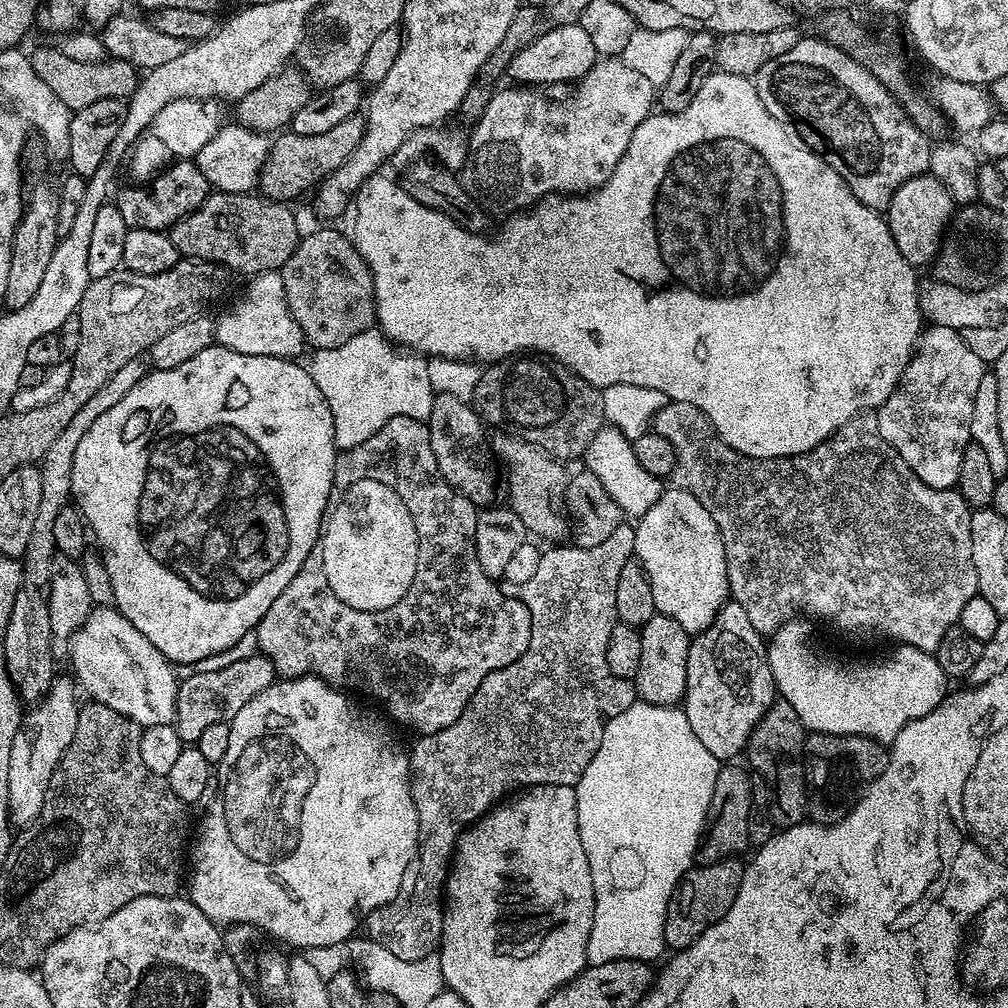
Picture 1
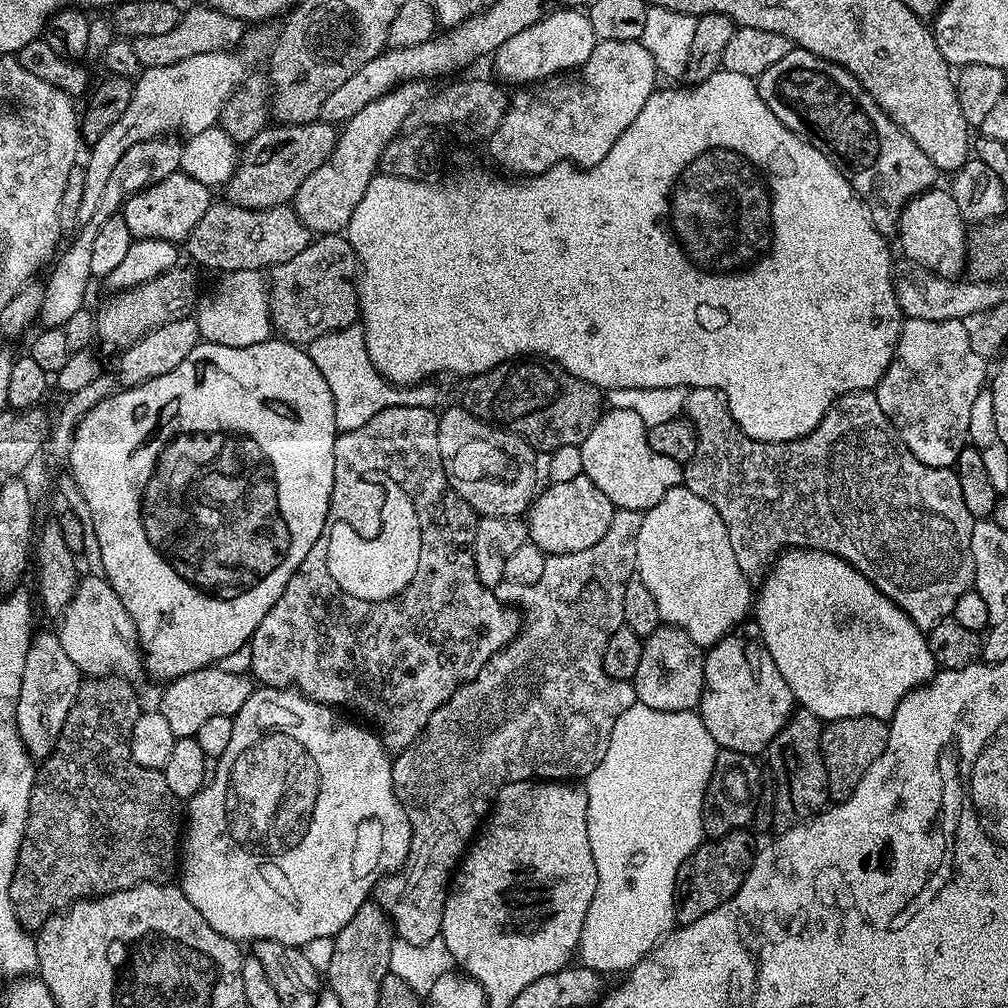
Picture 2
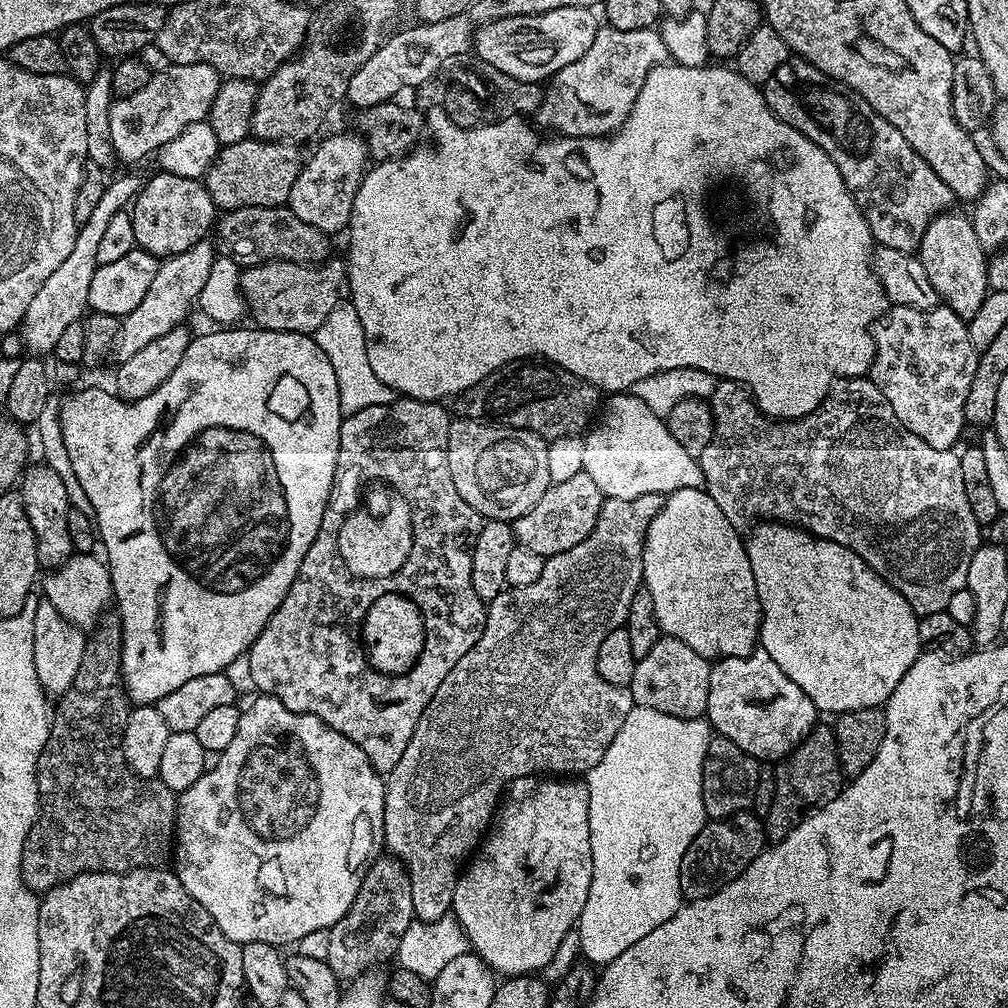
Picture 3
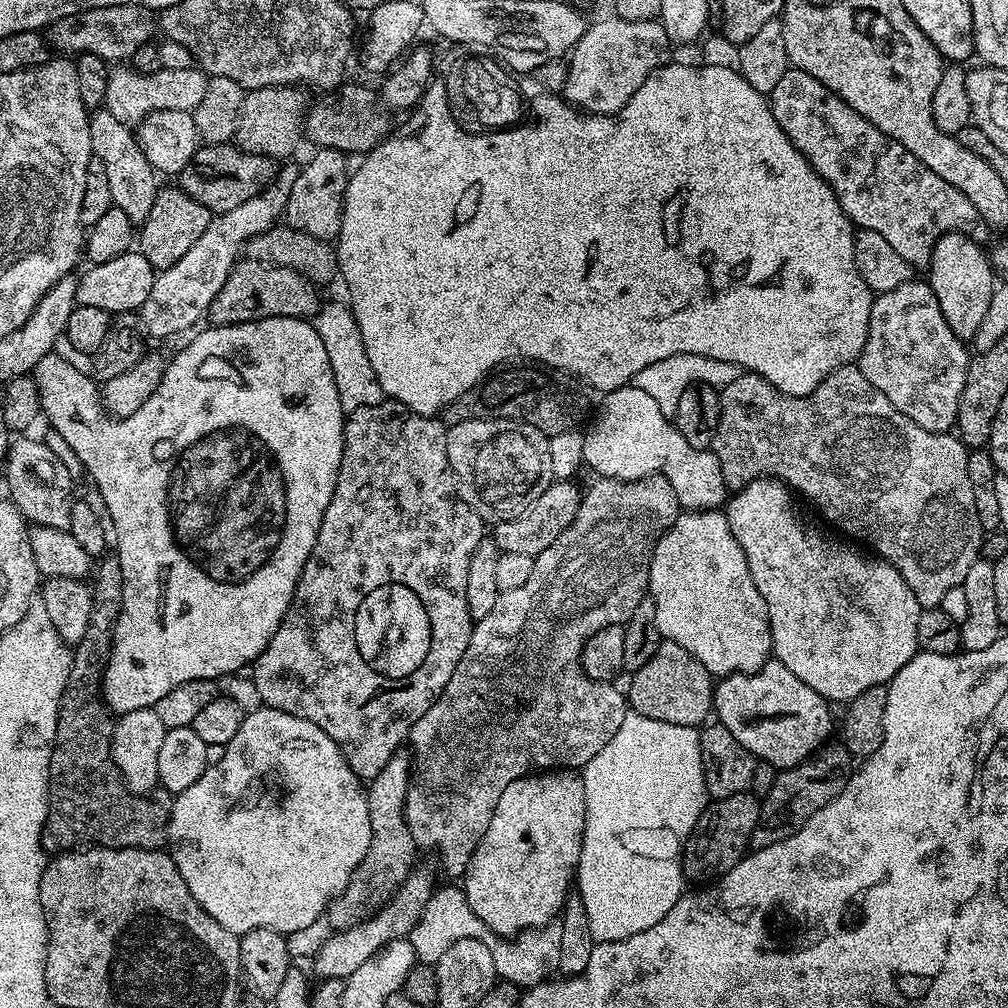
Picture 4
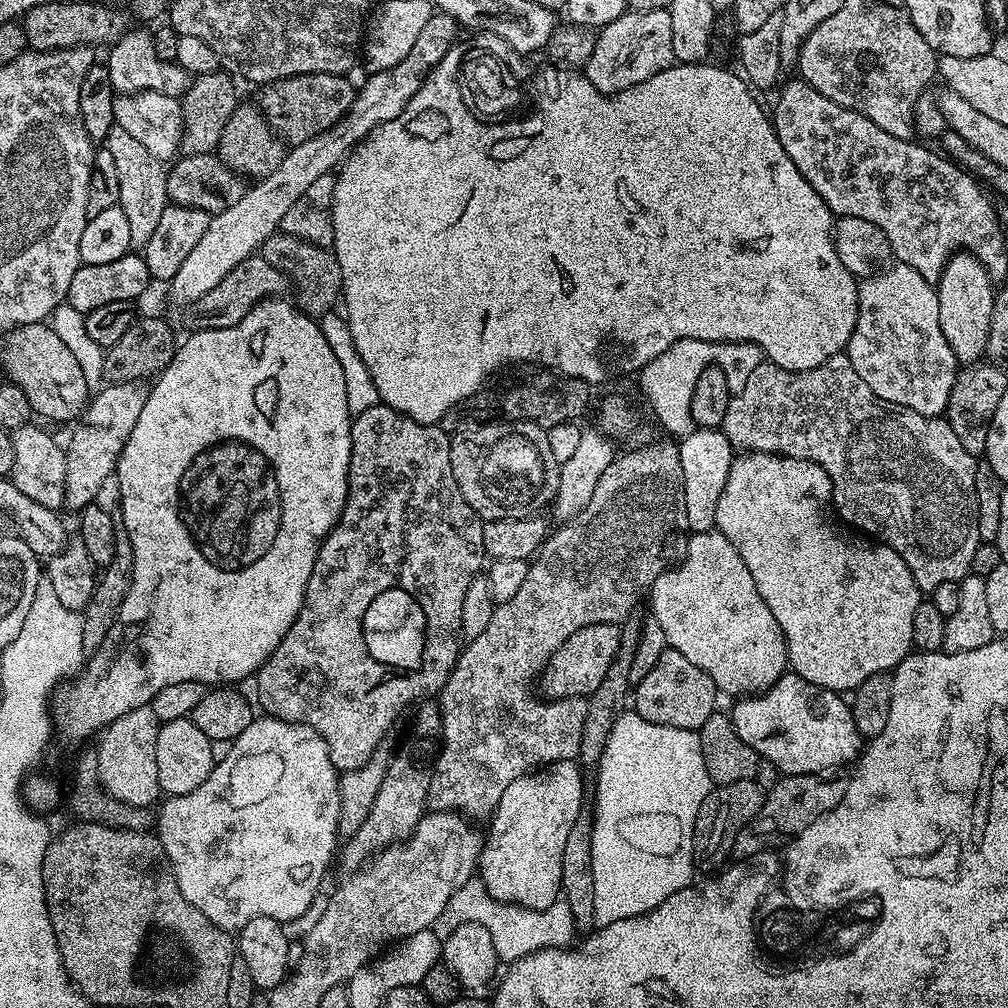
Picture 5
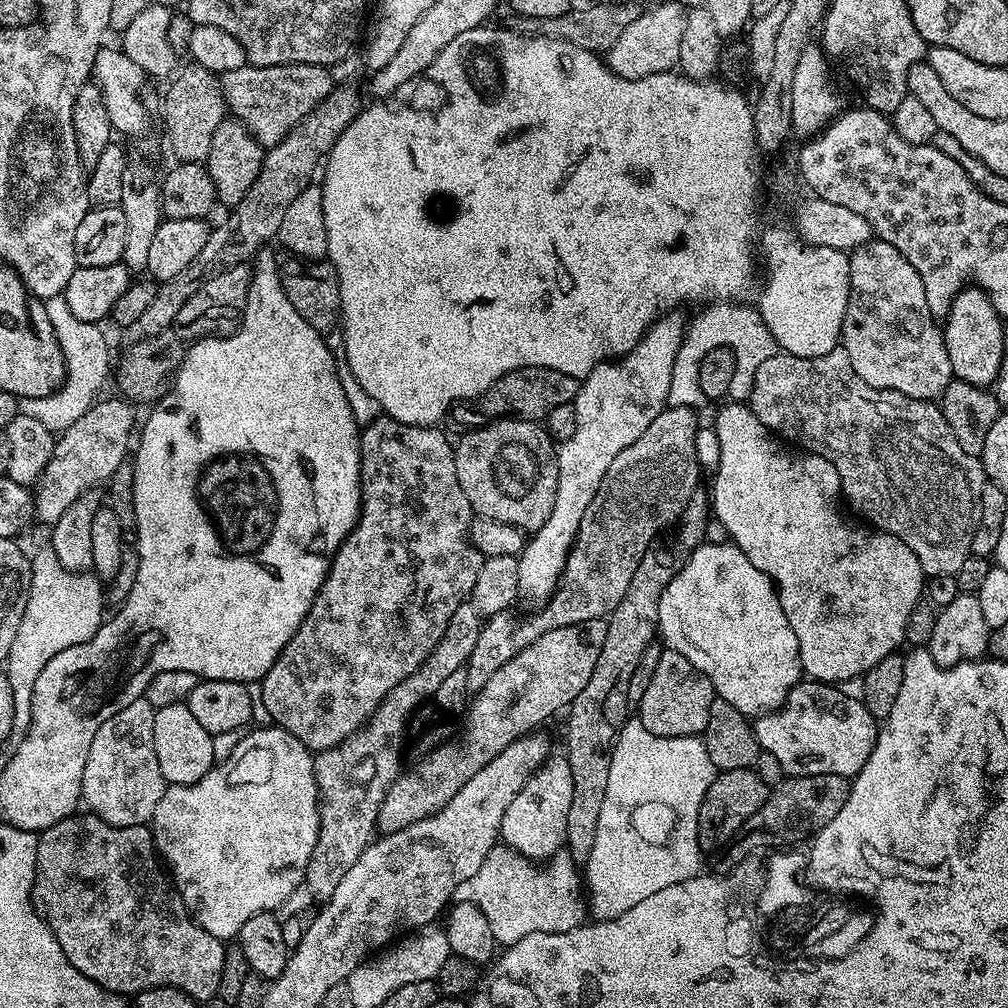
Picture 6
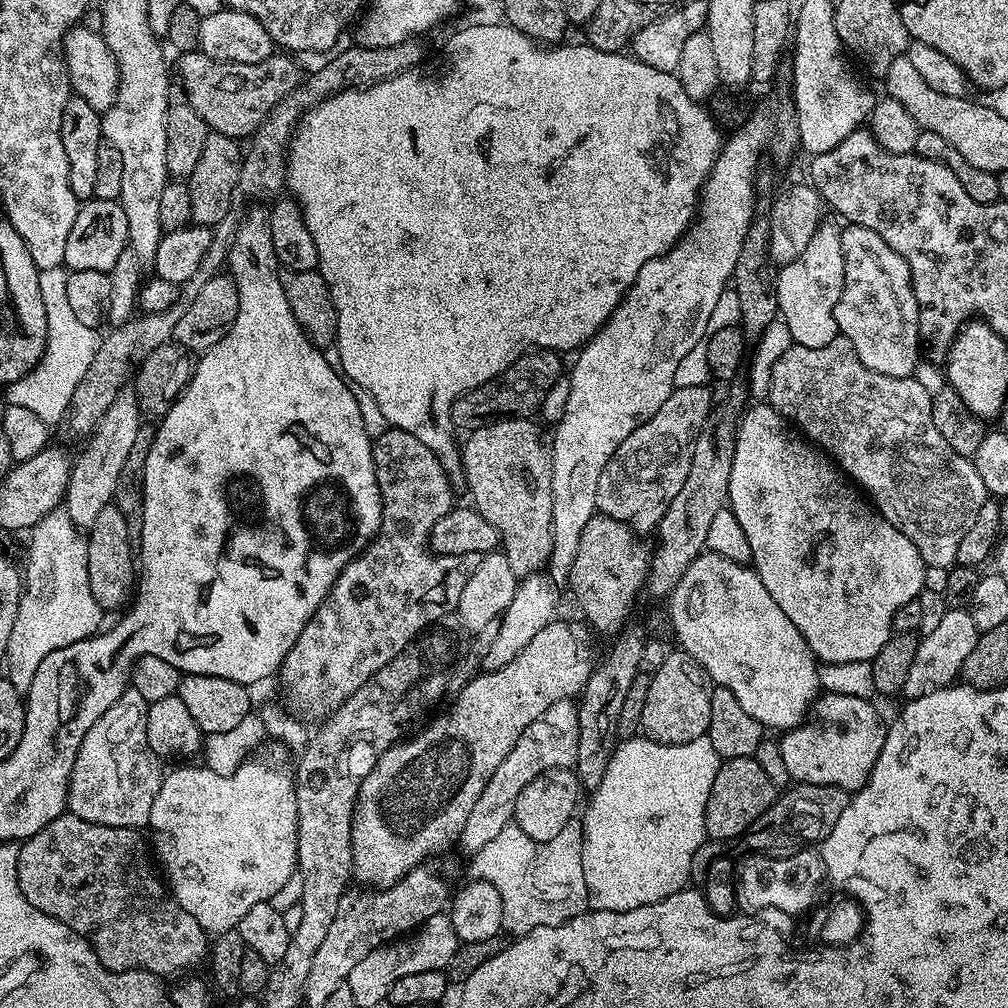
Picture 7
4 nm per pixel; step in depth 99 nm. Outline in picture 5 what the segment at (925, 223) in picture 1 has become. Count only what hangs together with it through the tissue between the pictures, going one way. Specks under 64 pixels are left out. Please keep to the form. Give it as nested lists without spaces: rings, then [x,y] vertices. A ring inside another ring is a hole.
[[[955,252],[946,262],[940,275],[939,284],[935,285],[938,294],[938,323],[942,325],[942,334],[946,334],[946,342],[950,342],[950,350],[954,350],[957,361],[961,365],[971,366],[981,363],[988,351],[990,338],[990,314],[994,314],[993,277],[968,252]]]

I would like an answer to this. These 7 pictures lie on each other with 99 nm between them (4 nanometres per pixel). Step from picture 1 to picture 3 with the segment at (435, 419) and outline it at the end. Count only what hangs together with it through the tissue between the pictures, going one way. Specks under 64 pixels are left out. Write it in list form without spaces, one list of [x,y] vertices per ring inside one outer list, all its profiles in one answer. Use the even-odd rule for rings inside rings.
[[[453,419],[448,425],[447,450],[450,478],[454,478],[454,490],[458,490],[458,494],[462,494],[464,501],[474,506],[474,510],[478,510],[480,516],[489,520],[514,521],[526,514],[526,510],[530,510],[530,506],[534,506],[534,502],[538,502],[538,498],[542,498],[542,494],[546,494],[546,490],[554,482],[548,448],[549,441],[530,430],[506,428],[503,424],[493,424],[484,420]]]

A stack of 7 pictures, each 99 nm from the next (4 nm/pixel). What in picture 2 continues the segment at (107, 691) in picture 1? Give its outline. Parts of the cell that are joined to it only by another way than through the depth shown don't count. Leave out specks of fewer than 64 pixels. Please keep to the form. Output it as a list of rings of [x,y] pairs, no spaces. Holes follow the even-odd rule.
[[[88,574],[81,579],[74,598],[66,606],[60,622],[58,635],[62,642],[62,650],[66,650],[70,662],[74,662],[74,666],[85,677],[110,675],[136,682],[140,672],[142,676],[145,666],[136,627],[126,606],[122,606],[122,598],[114,594],[103,575]]]

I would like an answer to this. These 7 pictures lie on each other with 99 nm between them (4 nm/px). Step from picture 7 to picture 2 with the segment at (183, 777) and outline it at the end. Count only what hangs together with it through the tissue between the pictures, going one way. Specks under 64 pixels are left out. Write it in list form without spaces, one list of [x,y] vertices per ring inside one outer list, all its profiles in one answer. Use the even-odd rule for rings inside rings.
[[[257,687],[250,698],[246,698],[246,706],[242,706],[242,710],[232,717],[234,731],[230,743],[226,745],[226,754],[216,761],[214,778],[205,783],[198,795],[187,801],[178,884],[184,889],[186,898],[194,902],[198,914],[202,914],[202,918],[206,918],[206,922],[210,922],[218,934],[237,942],[273,940],[297,946],[314,942],[314,938],[334,937],[358,913],[358,908],[370,900],[374,889],[385,877],[403,869],[412,841],[412,827],[394,794],[393,757],[371,727],[368,729],[360,724],[351,724],[335,714],[340,715],[329,705],[308,700],[287,688]]]

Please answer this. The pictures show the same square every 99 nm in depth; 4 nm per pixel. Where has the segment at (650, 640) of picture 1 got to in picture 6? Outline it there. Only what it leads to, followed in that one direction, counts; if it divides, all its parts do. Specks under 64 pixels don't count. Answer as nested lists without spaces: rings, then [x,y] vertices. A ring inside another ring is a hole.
[[[665,647],[650,686],[640,702],[638,719],[655,736],[700,736],[706,730],[706,722],[710,722],[713,699],[711,682],[685,656],[678,654],[673,648]]]

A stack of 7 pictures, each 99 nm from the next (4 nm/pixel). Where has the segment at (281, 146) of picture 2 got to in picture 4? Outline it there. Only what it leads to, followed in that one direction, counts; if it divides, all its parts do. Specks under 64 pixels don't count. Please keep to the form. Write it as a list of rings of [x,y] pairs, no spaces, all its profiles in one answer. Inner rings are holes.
[[[235,143],[204,144],[196,149],[194,158],[190,158],[190,162],[179,172],[178,187],[186,194],[190,194],[190,198],[194,198],[194,202],[202,202],[202,206],[206,206],[212,213],[217,214],[234,210],[236,206],[242,206],[247,199],[254,198],[271,184],[277,171],[277,165],[269,156],[243,152]]]

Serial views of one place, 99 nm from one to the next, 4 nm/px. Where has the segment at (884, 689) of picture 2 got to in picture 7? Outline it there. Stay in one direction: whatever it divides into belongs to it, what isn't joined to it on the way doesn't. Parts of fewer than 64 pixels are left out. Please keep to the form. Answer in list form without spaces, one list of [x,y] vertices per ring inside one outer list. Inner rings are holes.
[[[761,402],[751,408],[752,405],[738,421],[734,466],[730,470],[730,486],[728,487],[728,504],[731,515],[738,518],[738,524],[746,530],[746,538],[750,542],[751,567],[762,578],[762,586],[766,586],[766,590],[770,590],[770,598],[774,598],[774,602],[778,602],[778,606],[782,606],[782,614],[786,614],[786,618],[790,618],[790,622],[794,622],[794,626],[806,638],[817,661],[823,662],[825,665],[864,660],[870,662],[894,635],[892,631],[894,614],[898,614],[898,610],[902,610],[902,606],[906,606],[906,602],[917,599],[925,591],[923,576],[926,565],[918,554],[918,546],[914,546],[914,542],[910,542],[910,538],[906,538],[906,534],[902,534],[902,530],[898,530],[890,522],[886,522],[886,518],[881,516],[875,507],[869,506],[865,497],[849,483],[839,467],[821,449],[809,443],[771,404]]]

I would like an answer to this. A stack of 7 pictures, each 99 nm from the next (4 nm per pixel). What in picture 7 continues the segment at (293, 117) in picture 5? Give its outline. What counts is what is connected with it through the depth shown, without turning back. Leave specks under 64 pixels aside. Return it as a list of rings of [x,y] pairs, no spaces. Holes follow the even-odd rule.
[[[199,50],[183,53],[179,59],[178,84],[188,95],[190,106],[198,110],[209,130],[226,134],[237,142],[251,138],[268,115],[302,83],[300,68],[288,54],[273,54],[253,64],[215,60]]]

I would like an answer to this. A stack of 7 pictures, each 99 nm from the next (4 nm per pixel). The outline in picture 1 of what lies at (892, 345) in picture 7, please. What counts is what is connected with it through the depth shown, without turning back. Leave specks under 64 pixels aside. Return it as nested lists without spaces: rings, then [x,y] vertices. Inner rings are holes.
[[[937,324],[925,327],[900,385],[875,413],[875,431],[926,486],[956,488],[962,454],[972,438],[970,417],[974,414],[974,393],[985,371],[984,360],[966,346],[957,329]]]

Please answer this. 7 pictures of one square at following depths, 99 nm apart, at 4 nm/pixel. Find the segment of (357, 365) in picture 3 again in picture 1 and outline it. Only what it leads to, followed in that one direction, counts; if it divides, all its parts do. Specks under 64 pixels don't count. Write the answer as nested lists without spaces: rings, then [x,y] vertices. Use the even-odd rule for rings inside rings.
[[[379,327],[354,334],[342,346],[318,348],[311,354],[312,377],[322,390],[322,398],[326,398],[326,406],[330,406],[337,449],[362,446],[395,416],[427,421],[436,397],[430,386],[428,360],[421,353],[393,344]],[[336,356],[352,356],[352,368],[336,364]]]

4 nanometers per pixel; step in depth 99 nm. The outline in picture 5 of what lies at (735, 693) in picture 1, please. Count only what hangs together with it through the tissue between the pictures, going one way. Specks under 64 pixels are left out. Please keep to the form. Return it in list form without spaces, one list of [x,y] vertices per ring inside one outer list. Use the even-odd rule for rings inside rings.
[[[787,671],[778,682],[759,694],[749,694],[737,699],[730,709],[732,725],[738,730],[738,738],[746,742],[758,753],[762,760],[774,762],[781,774],[797,776],[811,772],[827,773],[829,770],[840,770],[851,765],[862,751],[862,737],[852,709],[840,697],[840,693],[831,692],[822,686],[814,686],[814,682],[806,682],[794,671]]]

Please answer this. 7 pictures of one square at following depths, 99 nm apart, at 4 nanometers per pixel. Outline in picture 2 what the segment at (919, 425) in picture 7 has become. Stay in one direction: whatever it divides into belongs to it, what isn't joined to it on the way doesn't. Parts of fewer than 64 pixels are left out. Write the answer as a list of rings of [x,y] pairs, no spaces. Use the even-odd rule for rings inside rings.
[[[714,388],[691,389],[688,392],[688,401],[684,404],[683,415],[696,432],[696,449],[687,464],[683,465],[683,487],[698,494],[698,498],[706,498],[706,502],[710,502],[714,510],[718,510],[718,518],[726,522],[726,530],[730,534],[730,546],[734,549],[734,558],[738,561],[738,570],[742,570],[744,576],[752,578],[755,577],[755,572],[763,573],[787,548],[817,548],[834,554],[850,566],[857,568],[876,589],[899,606],[918,627],[925,630],[932,628],[940,620],[949,619],[958,603],[958,598],[975,585],[974,558],[970,546],[974,517],[970,514],[970,510],[966,510],[966,502],[962,498],[962,486],[958,486],[955,471],[952,468],[931,468],[918,462],[918,458],[914,458],[914,454],[910,454],[908,447],[900,441],[895,426],[882,410],[882,406],[878,406],[875,391],[847,392],[833,402],[830,410],[826,410],[822,422],[818,422],[813,432],[797,440],[777,444],[751,440],[734,422],[728,409],[728,402],[724,399],[724,393],[717,392]]]

